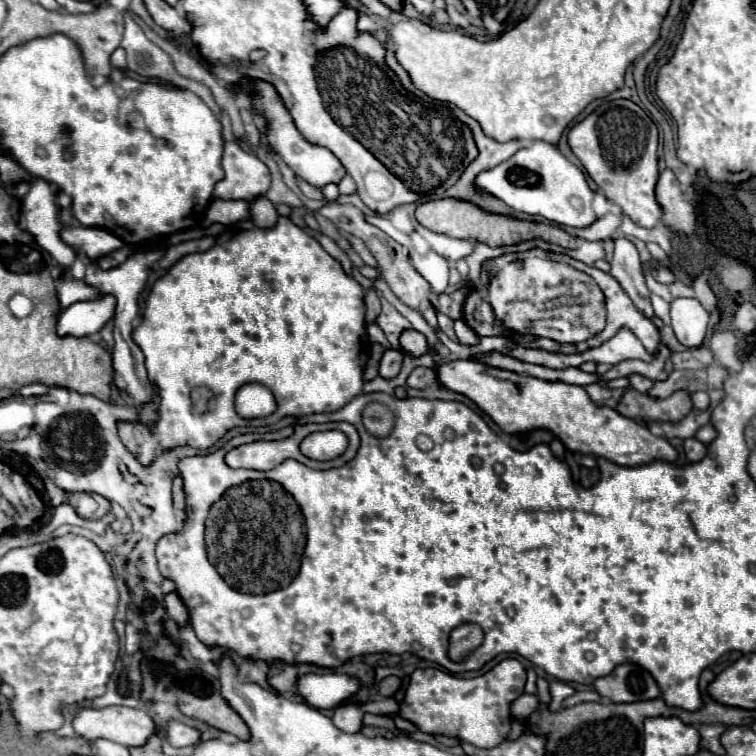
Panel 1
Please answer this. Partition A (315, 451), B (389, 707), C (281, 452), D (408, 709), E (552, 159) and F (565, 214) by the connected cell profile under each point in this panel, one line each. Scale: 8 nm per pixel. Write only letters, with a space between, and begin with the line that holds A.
A
B
C
D
E F

